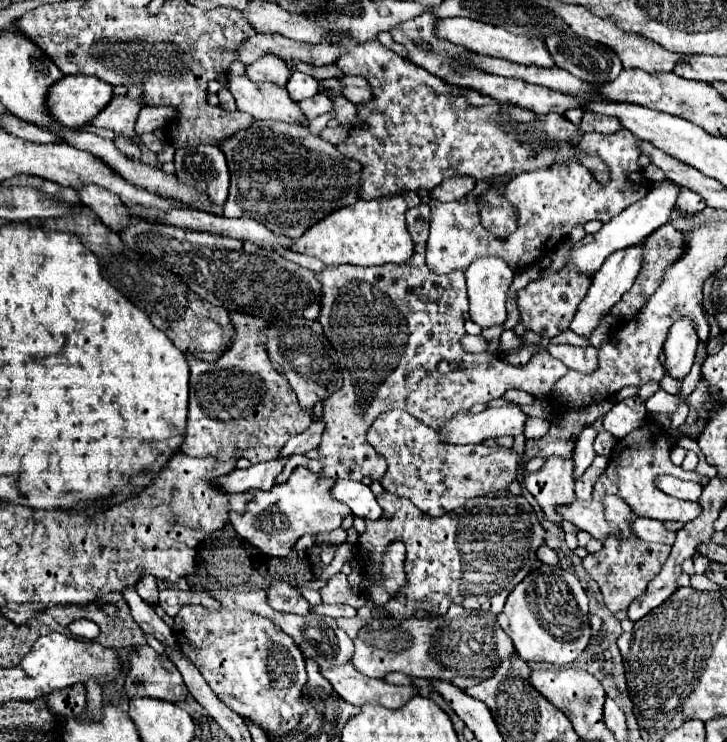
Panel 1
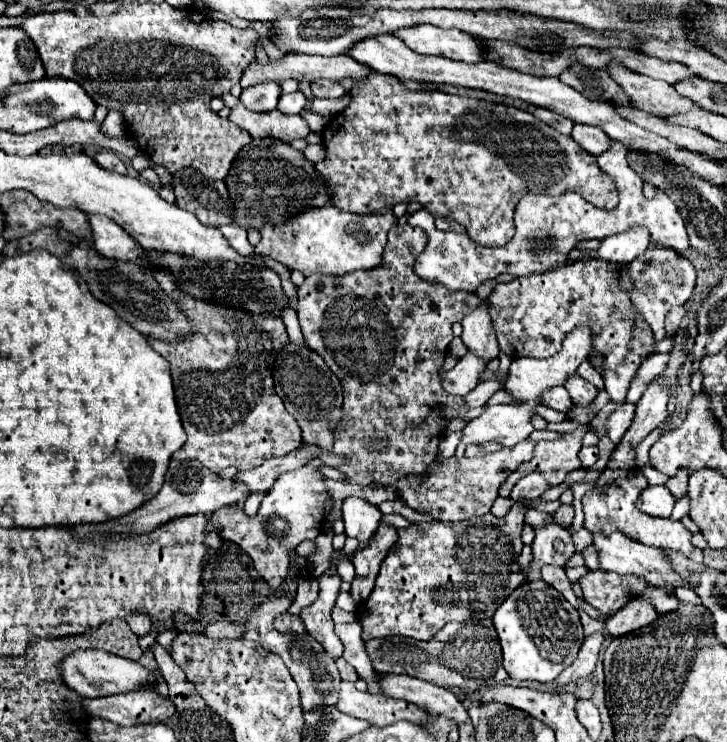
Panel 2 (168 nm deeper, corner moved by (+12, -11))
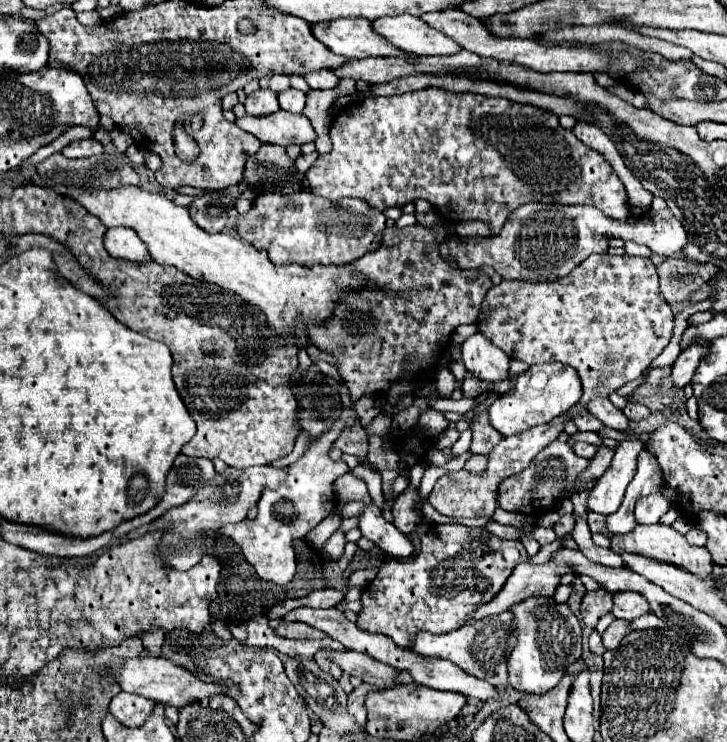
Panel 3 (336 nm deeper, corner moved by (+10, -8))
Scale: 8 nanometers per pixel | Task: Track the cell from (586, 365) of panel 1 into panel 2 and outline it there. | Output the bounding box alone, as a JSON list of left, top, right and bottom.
[566,376,598,406]

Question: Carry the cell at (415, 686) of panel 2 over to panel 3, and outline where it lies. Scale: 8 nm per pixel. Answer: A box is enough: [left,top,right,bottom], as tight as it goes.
[330,651,398,689]

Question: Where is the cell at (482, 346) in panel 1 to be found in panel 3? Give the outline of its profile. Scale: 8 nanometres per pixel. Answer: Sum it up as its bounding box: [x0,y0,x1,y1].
[436,367,456,398]

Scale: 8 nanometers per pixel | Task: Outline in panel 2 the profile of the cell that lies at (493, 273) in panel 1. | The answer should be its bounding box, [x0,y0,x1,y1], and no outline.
[462,300,500,362]

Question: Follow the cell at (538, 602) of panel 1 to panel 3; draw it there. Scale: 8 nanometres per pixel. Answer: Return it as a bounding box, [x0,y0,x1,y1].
[508,597,582,693]

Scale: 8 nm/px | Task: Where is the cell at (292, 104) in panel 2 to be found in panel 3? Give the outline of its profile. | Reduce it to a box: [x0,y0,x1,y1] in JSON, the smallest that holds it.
[278,89,306,113]

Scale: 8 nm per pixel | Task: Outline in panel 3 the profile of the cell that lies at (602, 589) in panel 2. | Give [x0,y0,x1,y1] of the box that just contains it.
[582,587,612,627]

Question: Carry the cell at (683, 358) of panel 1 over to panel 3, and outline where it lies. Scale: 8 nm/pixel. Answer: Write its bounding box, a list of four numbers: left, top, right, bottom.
[588,439,644,515]

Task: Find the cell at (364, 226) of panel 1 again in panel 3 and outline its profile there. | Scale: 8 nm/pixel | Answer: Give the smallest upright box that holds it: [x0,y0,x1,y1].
[238,191,388,265]

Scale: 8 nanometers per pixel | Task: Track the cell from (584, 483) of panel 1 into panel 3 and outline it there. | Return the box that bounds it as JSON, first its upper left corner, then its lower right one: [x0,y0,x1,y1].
[554,515,574,535]

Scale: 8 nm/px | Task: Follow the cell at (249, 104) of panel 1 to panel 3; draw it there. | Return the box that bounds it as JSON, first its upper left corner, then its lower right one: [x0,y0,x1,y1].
[236,111,316,145]

